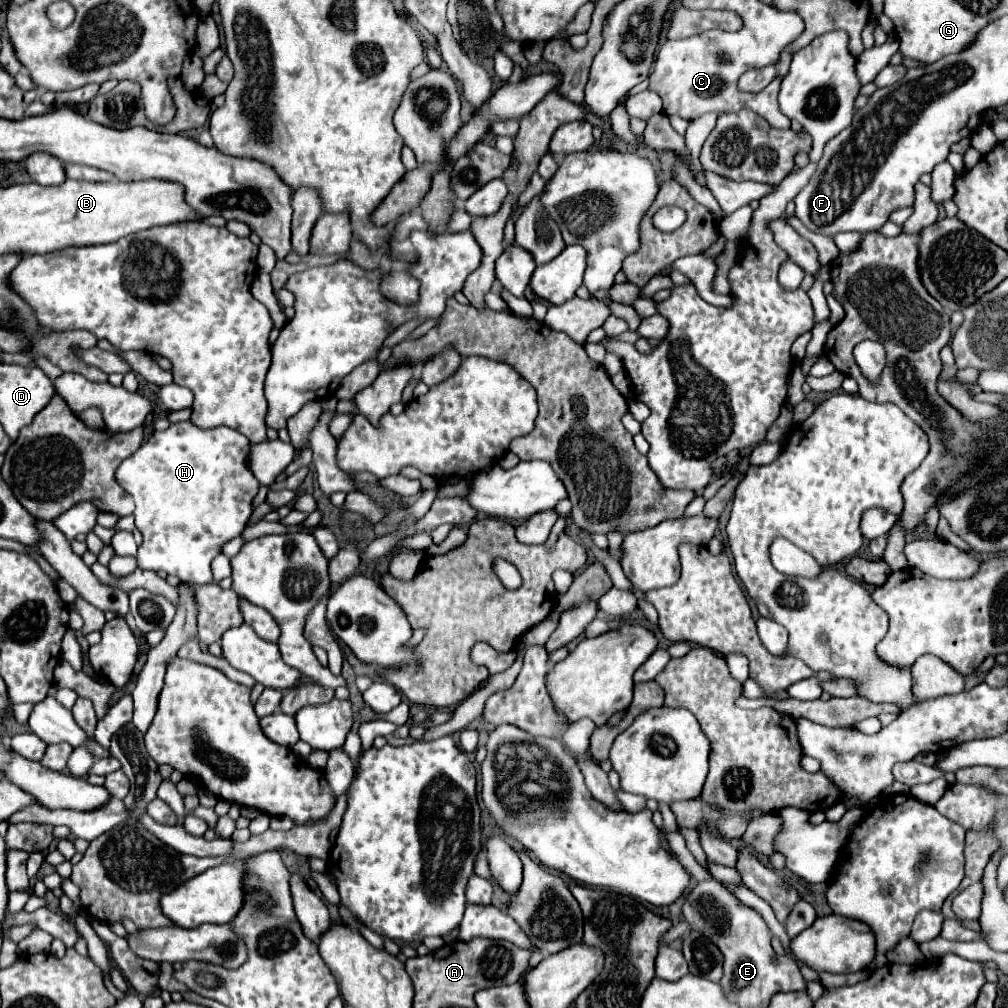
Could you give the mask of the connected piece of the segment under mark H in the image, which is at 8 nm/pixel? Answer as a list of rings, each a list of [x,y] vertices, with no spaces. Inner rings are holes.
[[[177,422],[177,424],[171,424],[171,426],[169,426],[167,430],[163,430],[163,432],[153,432],[151,438],[145,440],[145,442],[141,444],[141,448],[139,448],[133,456],[129,456],[129,458],[117,468],[117,472],[115,472],[115,478],[117,478],[119,486],[121,486],[125,492],[129,492],[129,494],[133,496],[133,500],[135,500],[135,512],[133,512],[135,528],[143,534],[143,544],[139,546],[139,552],[137,552],[137,566],[143,568],[143,570],[165,570],[167,574],[177,576],[181,582],[195,582],[195,584],[209,584],[209,582],[213,582],[213,574],[211,574],[211,562],[213,562],[213,558],[221,552],[221,544],[233,540],[235,536],[239,536],[239,534],[245,530],[247,520],[249,520],[249,516],[251,516],[251,512],[253,512],[253,504],[251,504],[251,502],[253,502],[253,498],[257,496],[259,482],[257,482],[257,478],[253,476],[253,472],[249,470],[247,460],[249,460],[249,440],[247,440],[241,432],[237,432],[237,430],[233,430],[233,428],[221,426],[221,428],[201,430],[201,428],[197,428],[195,424],[191,424],[191,422]]]

